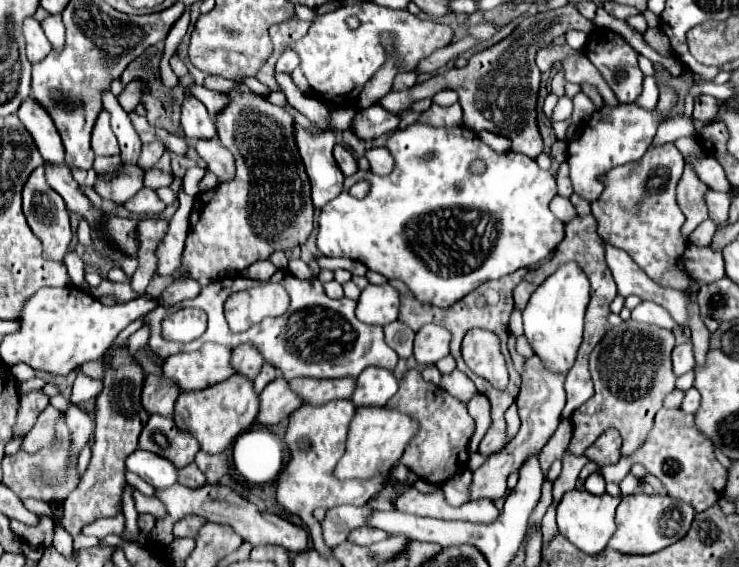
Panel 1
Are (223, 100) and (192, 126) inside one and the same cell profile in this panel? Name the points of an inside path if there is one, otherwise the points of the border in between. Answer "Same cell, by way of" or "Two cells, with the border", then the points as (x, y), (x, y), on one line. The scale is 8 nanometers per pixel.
Two cells, with the border (190, 91), (201, 102), (203, 102), (203, 104), (207, 107), (211, 120), (215, 121)

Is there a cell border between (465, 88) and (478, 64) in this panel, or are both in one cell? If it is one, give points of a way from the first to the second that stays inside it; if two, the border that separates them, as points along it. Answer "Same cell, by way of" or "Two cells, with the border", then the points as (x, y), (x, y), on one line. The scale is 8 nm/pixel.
Same cell, by way of (470, 76)

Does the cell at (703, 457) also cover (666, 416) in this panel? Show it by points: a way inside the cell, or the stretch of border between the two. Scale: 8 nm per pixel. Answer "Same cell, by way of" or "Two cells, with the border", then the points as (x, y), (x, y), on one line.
Same cell, by way of (697, 459)

